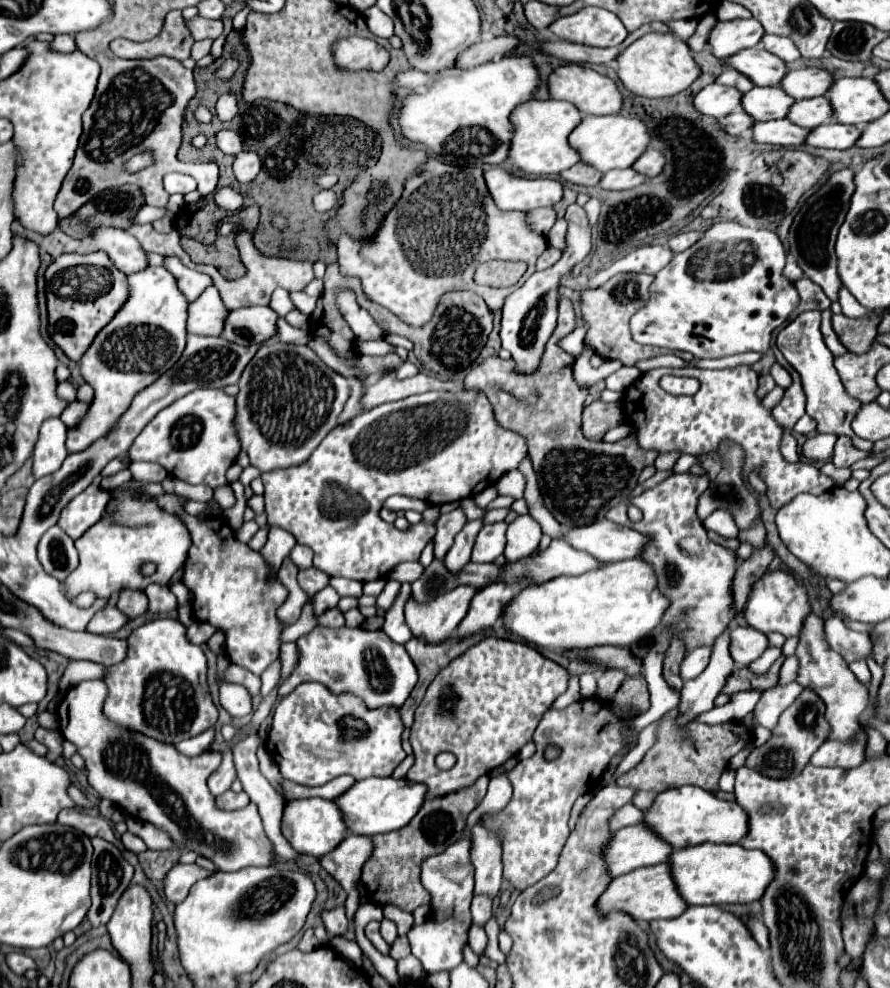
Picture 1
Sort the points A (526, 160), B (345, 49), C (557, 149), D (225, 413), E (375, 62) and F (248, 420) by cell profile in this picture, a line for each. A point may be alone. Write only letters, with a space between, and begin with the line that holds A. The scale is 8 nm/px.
A C
B E
D
F

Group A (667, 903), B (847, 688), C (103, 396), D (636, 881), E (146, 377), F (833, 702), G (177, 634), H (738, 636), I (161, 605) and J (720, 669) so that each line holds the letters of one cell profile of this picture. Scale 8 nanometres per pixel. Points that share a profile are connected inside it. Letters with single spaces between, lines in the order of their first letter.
A D
B F
C E
G
H
I
J

